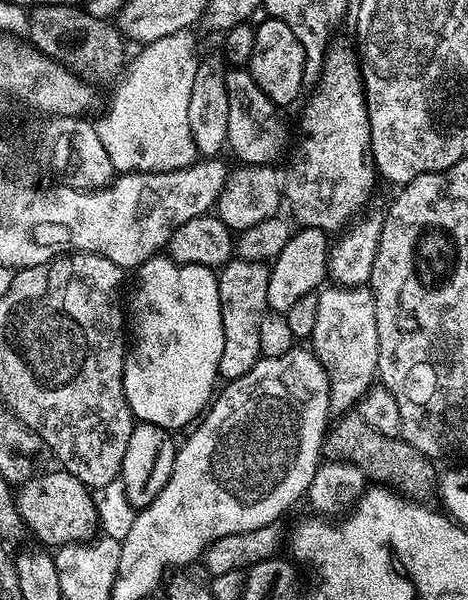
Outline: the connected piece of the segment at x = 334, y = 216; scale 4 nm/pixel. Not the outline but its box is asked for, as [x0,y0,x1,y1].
[283,46,375,232]

